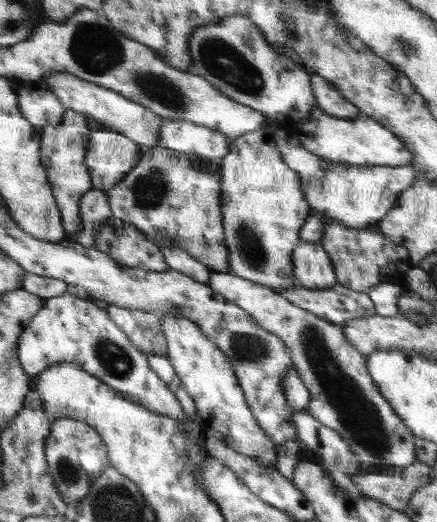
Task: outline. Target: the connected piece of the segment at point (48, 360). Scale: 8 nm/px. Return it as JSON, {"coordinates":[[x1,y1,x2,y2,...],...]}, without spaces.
{"coordinates":[[68,291,45,299,43,307,20,335,17,355,22,368,31,377,48,370,54,364,78,364,86,372,114,388,125,399,178,422,193,422,193,418,183,412,174,393,152,371,147,355,132,344,126,333,108,317,106,309,99,308,83,293]]}

